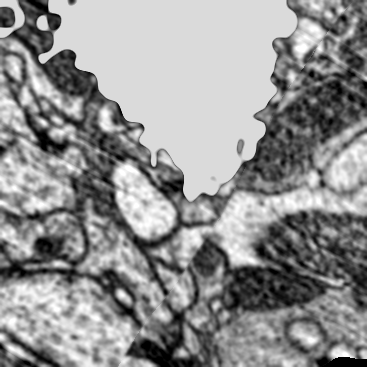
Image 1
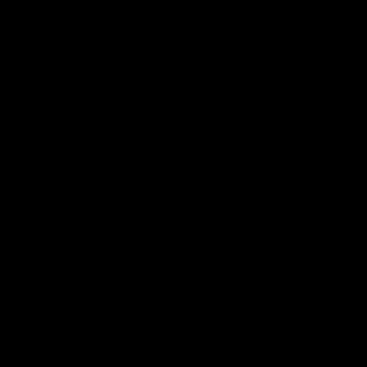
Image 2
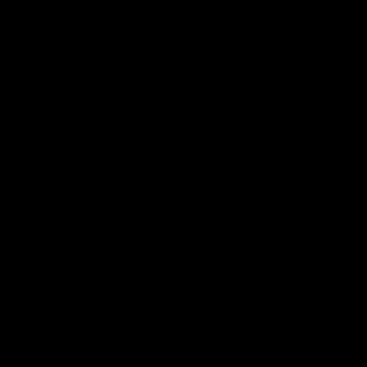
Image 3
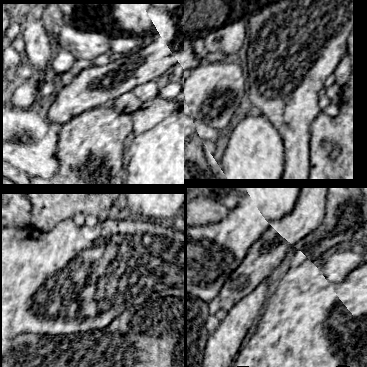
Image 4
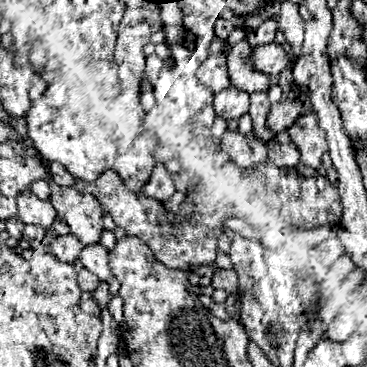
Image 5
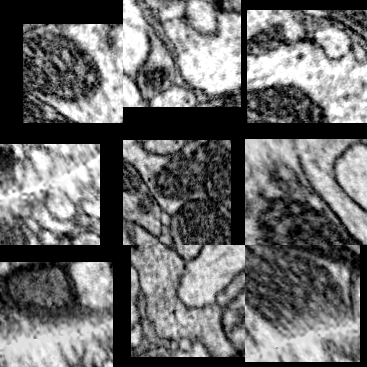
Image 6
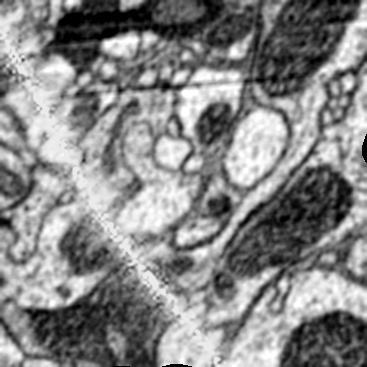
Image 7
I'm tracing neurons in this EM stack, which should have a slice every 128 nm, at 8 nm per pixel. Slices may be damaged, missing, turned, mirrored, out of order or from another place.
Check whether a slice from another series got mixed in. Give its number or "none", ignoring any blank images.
5

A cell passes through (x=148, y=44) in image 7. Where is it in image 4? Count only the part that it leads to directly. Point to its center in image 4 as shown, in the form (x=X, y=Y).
(x=120, y=45)

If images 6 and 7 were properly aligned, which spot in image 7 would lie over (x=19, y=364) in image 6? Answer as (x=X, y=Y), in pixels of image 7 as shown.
(x=230, y=86)

